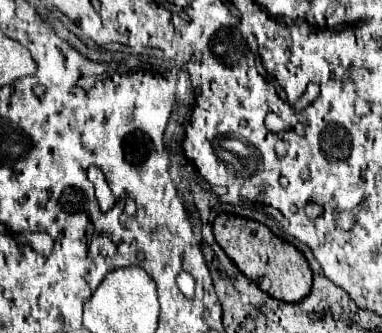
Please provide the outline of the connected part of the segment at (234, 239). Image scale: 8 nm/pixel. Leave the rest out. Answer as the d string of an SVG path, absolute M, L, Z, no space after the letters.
M219 214L213 222L213 234L217 244L227 252L237 268L273 298L285 302L301 302L309 296L313 286L313 272L305 256L289 242L275 236L265 224L233 214Z

